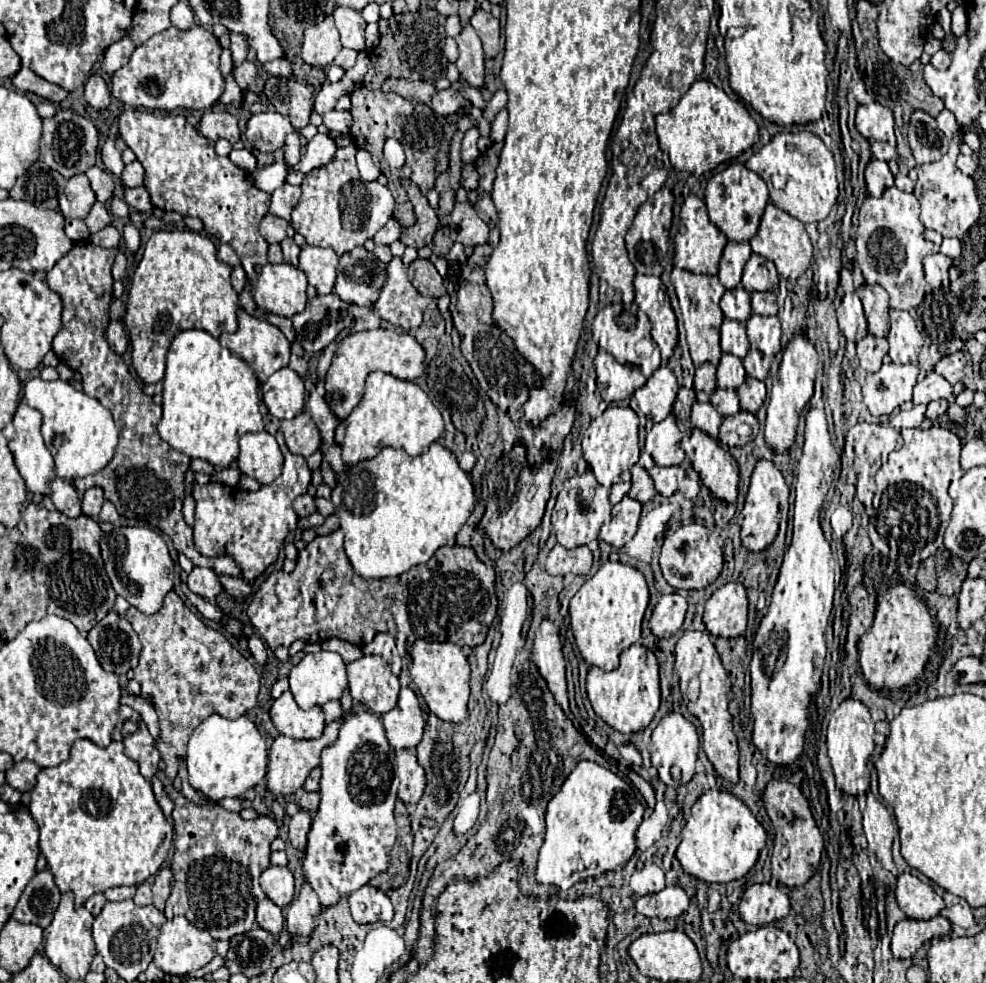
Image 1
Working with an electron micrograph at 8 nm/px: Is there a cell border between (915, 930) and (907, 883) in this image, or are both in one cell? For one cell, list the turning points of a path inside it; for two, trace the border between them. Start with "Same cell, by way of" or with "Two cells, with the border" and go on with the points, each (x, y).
Two cells, with the border (907, 918), (917, 919), (918, 921), (927, 921), (928, 919), (933, 919), (937, 916), (941, 916)

